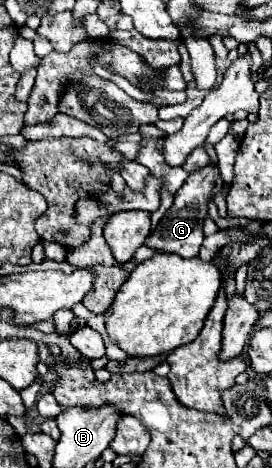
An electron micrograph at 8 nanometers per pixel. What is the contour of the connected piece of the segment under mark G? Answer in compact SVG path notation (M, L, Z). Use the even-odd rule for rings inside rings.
M204 166L196 172L192 172L188 176L188 180L184 182L184 186L176 192L176 200L170 206L170 210L166 210L166 214L162 216L160 224L150 232L150 236L146 238L146 246L156 250L156 252L172 252L178 254L182 258L192 258L198 256L198 250L202 246L204 234L202 234L202 222L204 216L208 214L206 202L210 198L210 190L216 186L216 176L218 176L218 168L216 166Z

